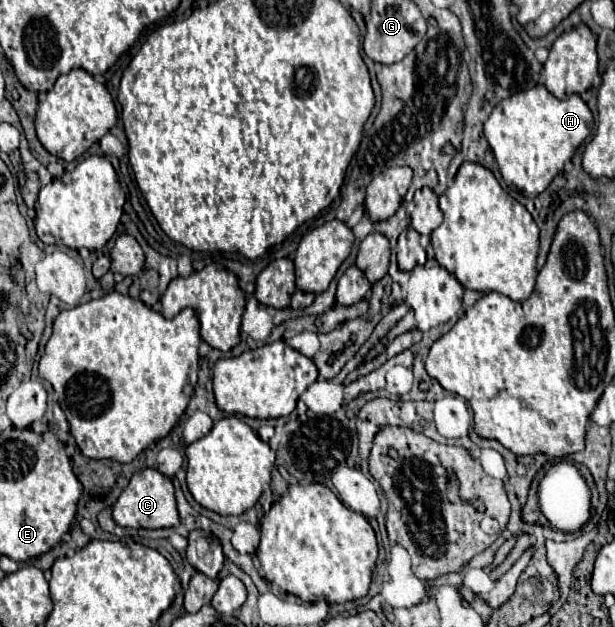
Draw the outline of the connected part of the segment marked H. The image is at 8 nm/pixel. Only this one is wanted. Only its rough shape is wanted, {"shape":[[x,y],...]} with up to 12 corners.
{"shape":[[579,96],[501,100],[483,130],[503,180],[547,190],[591,134]]}

